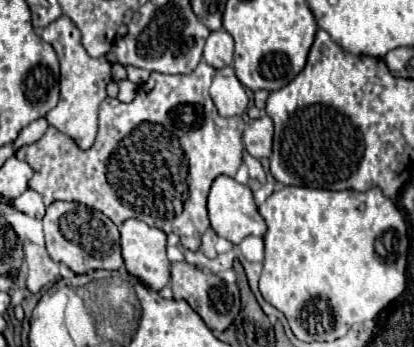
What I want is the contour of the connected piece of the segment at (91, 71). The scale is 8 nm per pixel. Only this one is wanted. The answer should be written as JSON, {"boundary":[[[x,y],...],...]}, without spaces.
{"boundary":[[[61,16],[55,22],[51,22],[41,32],[41,38],[55,48],[60,63],[59,104],[53,110],[49,110],[45,118],[49,120],[51,126],[61,130],[69,138],[73,138],[79,148],[87,150],[87,148],[93,146],[95,136],[97,136],[97,110],[99,110],[99,104],[107,98],[105,88],[113,80],[111,78],[111,62],[107,58],[91,58],[85,52],[85,48],[81,46],[79,28],[67,16]]]}

